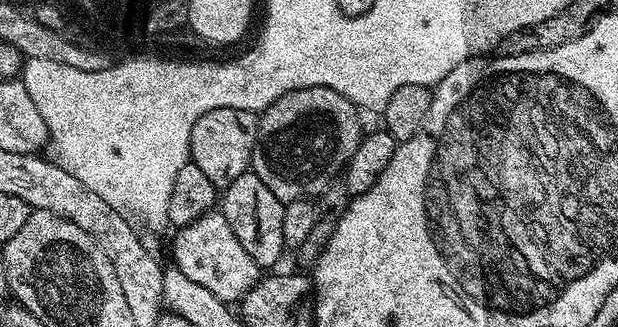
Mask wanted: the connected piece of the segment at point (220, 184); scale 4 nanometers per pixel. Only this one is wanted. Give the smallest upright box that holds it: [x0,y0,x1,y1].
[190,109,260,189]

